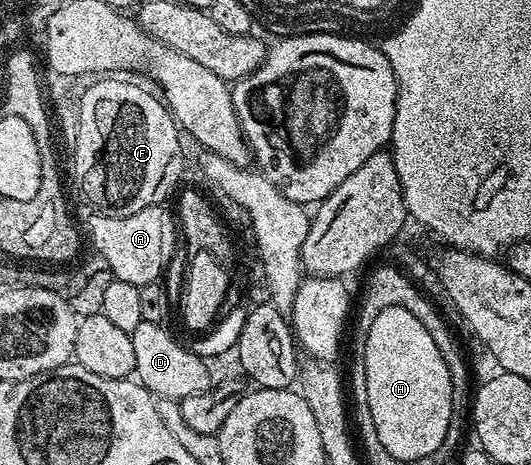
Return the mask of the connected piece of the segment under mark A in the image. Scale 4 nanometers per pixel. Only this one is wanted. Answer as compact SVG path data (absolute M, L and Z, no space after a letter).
M164 204L146 206L138 214L106 216L92 214L88 220L88 236L92 239L92 252L110 262L113 277L131 284L145 284L161 279L164 267L172 260L178 244L178 224L167 212Z

